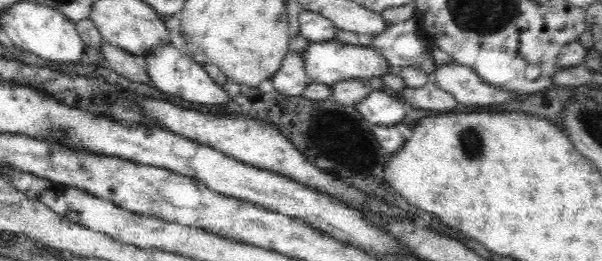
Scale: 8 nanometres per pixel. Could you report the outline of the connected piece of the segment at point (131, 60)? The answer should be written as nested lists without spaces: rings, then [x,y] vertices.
[[[107,41],[101,43],[101,55],[103,59],[111,65],[113,71],[117,71],[119,75],[127,77],[129,81],[137,81],[137,83],[147,83],[147,85],[153,85],[149,75],[147,75],[147,67],[137,59],[133,57],[131,53],[123,51],[121,47],[115,47]]]

